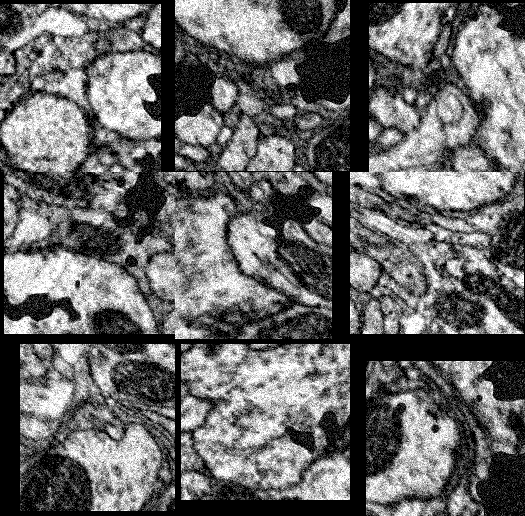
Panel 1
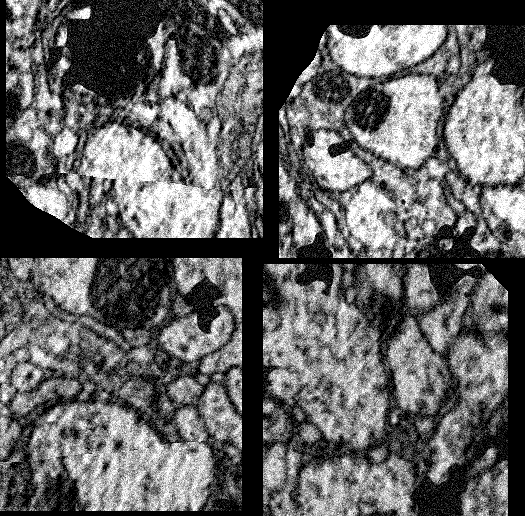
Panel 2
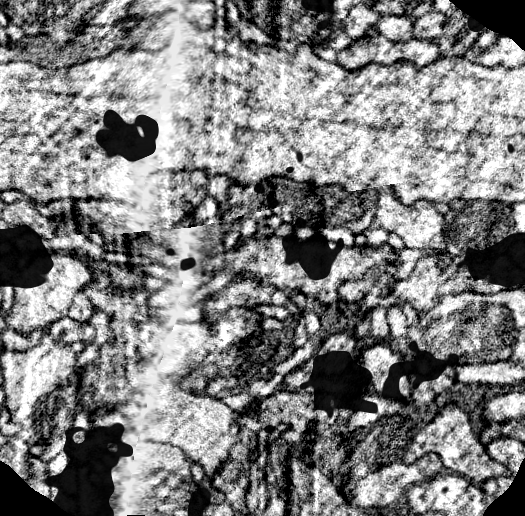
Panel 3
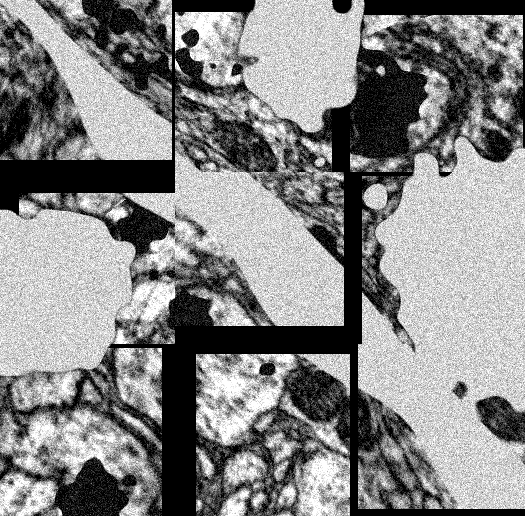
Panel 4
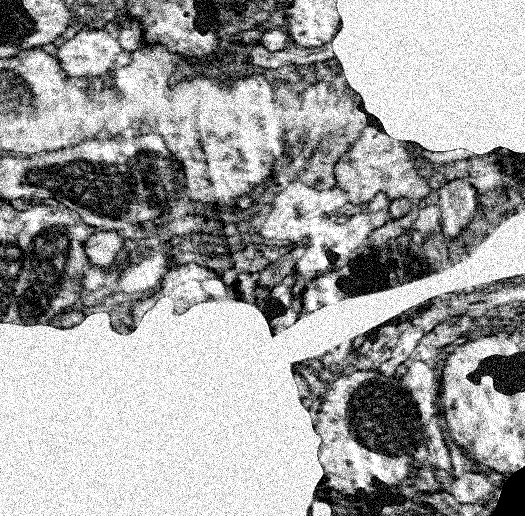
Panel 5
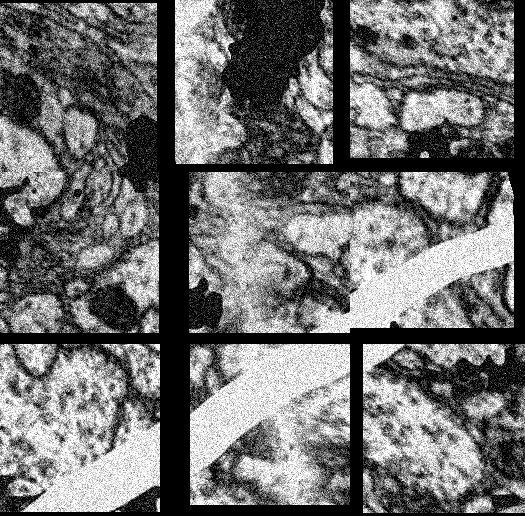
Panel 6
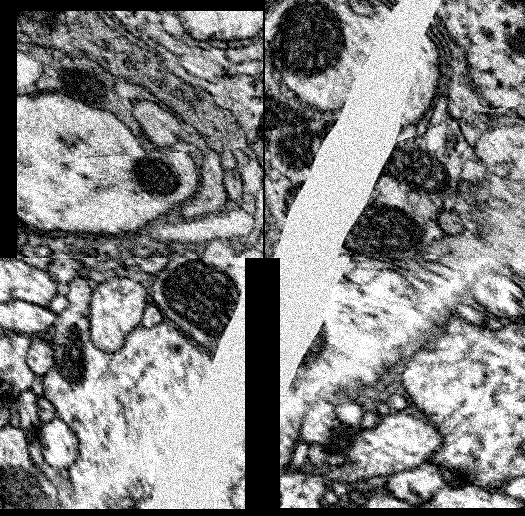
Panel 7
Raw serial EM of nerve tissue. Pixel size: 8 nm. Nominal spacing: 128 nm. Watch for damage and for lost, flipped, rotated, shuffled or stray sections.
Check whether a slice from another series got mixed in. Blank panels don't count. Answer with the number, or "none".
3

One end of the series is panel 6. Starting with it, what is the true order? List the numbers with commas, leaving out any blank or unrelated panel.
6, 2, 7, 1, 4, 5

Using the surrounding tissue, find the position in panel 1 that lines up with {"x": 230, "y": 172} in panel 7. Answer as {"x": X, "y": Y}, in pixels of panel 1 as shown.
{"x": 389, "y": 317}

